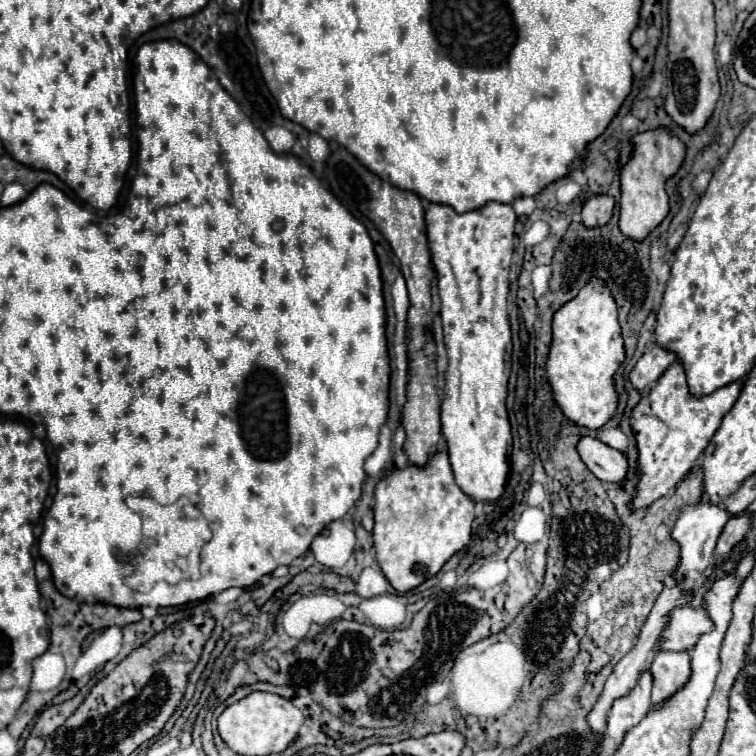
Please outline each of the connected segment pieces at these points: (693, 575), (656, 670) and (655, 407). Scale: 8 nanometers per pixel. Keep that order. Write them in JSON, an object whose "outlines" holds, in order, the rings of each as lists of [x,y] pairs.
{"outlines":[[[[699,500],[699,504],[683,506],[683,510],[673,526],[673,532],[671,532],[673,538],[681,546],[681,562],[677,566],[675,578],[683,590],[691,590],[695,586],[695,582],[701,578],[701,572],[711,564],[717,536],[721,534],[727,520],[729,520],[729,512],[717,504],[711,504],[709,500]]],[[[661,650],[651,664],[653,672],[653,696],[651,706],[657,708],[669,700],[675,692],[685,688],[691,678],[691,656],[689,652],[665,652]]],[[[673,362],[671,368],[659,378],[659,382],[641,398],[641,402],[631,412],[631,428],[637,438],[641,470],[641,482],[637,484],[637,494],[631,502],[631,510],[649,506],[669,494],[675,484],[693,468],[721,426],[725,412],[729,412],[729,408],[733,408],[737,402],[745,380],[747,378],[731,382],[717,392],[699,398],[689,390],[683,364]]]]}

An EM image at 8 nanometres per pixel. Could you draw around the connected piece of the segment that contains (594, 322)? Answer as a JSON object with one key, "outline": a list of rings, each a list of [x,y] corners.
{"outline":[[[593,278],[581,288],[581,292],[569,304],[565,304],[553,316],[553,344],[551,344],[551,352],[547,360],[547,376],[553,388],[555,400],[561,406],[563,414],[575,424],[587,426],[591,430],[605,426],[613,418],[617,404],[619,404],[619,392],[615,388],[613,376],[623,360],[625,360],[625,348],[623,348],[621,328],[617,322],[615,300],[603,282]]]}

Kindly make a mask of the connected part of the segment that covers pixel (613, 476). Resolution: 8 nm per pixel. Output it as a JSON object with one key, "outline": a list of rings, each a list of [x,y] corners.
{"outline":[[[581,438],[579,446],[579,456],[585,462],[585,466],[601,480],[601,482],[613,482],[613,484],[623,484],[625,474],[629,470],[627,458],[613,450],[611,446],[595,440],[595,438]]]}

